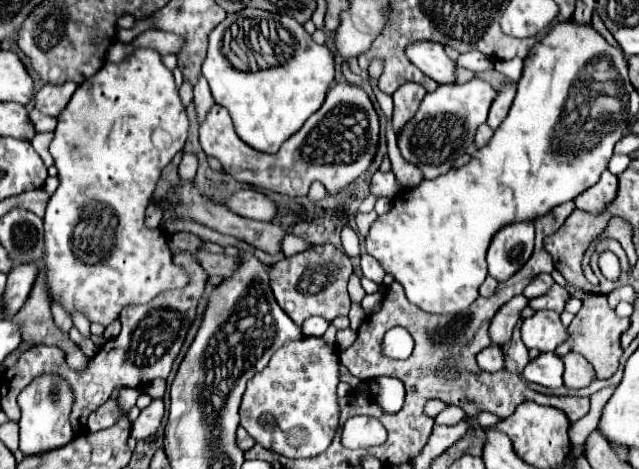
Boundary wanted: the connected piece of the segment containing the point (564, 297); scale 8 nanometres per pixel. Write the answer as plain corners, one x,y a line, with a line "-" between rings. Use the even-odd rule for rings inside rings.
554,284
548,294
530,300
530,308
532,310
554,310
554,312
562,314
564,312
564,304
568,302
568,298
570,298
570,294
562,286

